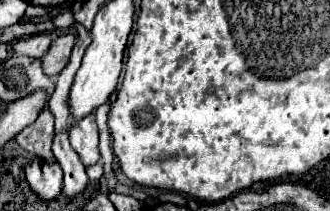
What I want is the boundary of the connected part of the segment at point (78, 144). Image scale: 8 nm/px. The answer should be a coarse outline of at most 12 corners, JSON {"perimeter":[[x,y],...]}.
{"perimeter":[[95,113],[69,127],[69,139],[83,165],[99,161]]}

